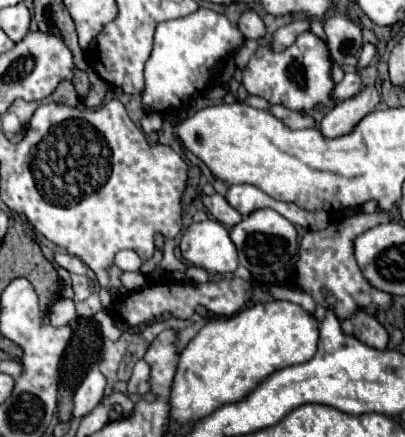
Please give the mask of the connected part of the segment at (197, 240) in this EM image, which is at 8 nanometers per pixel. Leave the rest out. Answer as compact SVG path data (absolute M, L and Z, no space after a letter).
M214 219L192 223L180 241L182 257L210 275L234 273L238 267L236 247L230 241L226 227Z

